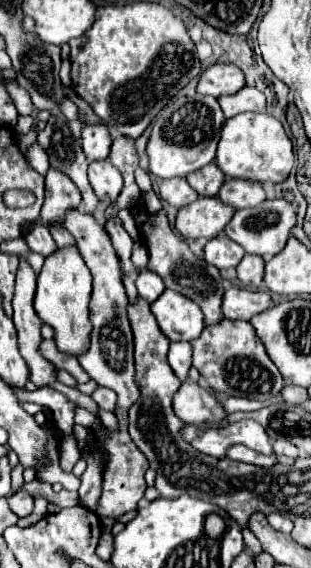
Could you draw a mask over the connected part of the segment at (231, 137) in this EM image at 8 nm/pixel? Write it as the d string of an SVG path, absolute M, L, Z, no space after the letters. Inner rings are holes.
M242 112L234 118L228 118L216 152L216 166L228 178L252 180L252 182L284 182L294 166L292 140L288 138L284 126L270 114Z

